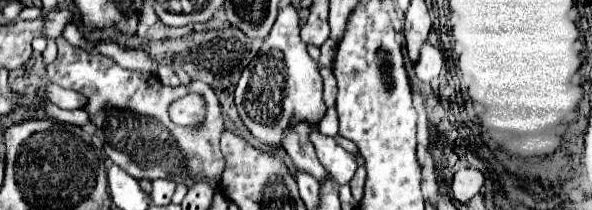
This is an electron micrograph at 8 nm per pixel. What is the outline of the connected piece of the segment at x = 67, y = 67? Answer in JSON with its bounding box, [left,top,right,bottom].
[48,37,224,187]

